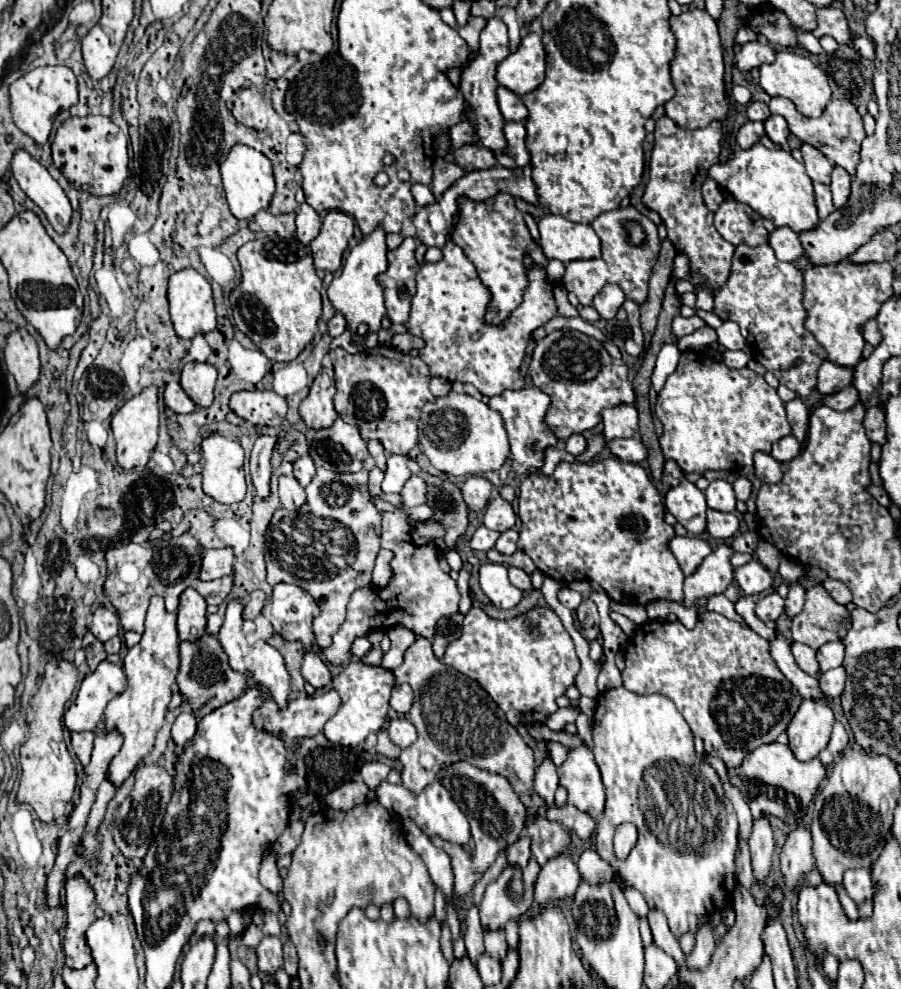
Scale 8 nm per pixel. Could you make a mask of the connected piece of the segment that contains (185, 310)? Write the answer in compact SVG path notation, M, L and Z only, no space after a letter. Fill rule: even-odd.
M184 268L184 270L174 272L170 276L168 300L170 300L170 316L174 322L174 330L180 338L194 338L196 334L206 334L216 328L212 288L210 288L208 280L198 270Z

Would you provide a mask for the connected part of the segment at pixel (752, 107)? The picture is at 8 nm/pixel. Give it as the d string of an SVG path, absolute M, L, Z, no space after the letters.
M750 102L748 104L748 118L750 120L766 120L770 116L770 110L768 110L768 104L764 102Z

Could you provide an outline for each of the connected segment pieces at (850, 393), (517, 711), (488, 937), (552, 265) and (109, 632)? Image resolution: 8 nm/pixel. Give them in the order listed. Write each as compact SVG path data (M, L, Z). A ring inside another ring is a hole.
M854 384L842 388L842 392L836 392L834 396L824 396L824 404L834 408L834 410L840 410L840 412L854 408L858 402L860 402L860 394L858 394Z
M472 608L464 618L464 630L454 644L446 650L442 662L454 666L458 672L478 680L478 684L492 696L492 700L504 710L512 724L544 722L552 712L558 710L556 698L574 684L580 670L580 662L574 650L574 642L568 630L562 626L558 616L550 608L532 608L524 616L512 620L490 620L482 608Z
M486 930L484 932L484 948L490 956L494 956L496 960L502 960L508 950L508 944L504 940L504 932L502 930Z
M550 260L547 264L546 271L551 281L559 282L565 273L565 265L559 260Z
M98 606L94 610L94 616L92 616L90 632L102 642L114 638L120 632L120 620L118 620L116 612L112 612L112 610L104 608L104 606Z

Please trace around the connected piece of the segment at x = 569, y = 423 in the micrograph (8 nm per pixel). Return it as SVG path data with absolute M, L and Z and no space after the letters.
M556 330L548 334L546 338L542 338L536 344L534 354L532 354L530 376L532 376L532 382L552 398L550 412L546 414L546 422L550 424L550 428L554 428L554 432L558 432L560 440L568 440L572 434L582 434L584 430L592 430L602 420L600 412L604 408L614 408L620 404L634 404L634 398L636 398L632 384L628 382L628 368L624 360L612 358L604 350L602 342L576 330Z

